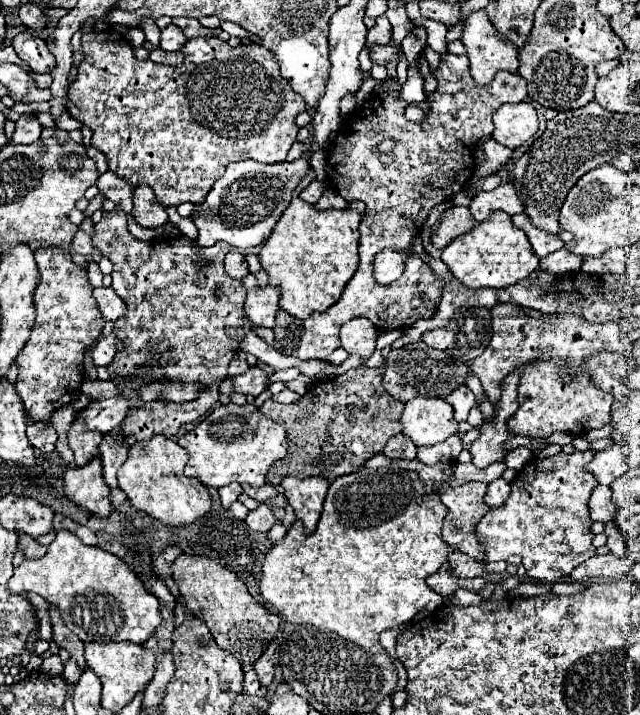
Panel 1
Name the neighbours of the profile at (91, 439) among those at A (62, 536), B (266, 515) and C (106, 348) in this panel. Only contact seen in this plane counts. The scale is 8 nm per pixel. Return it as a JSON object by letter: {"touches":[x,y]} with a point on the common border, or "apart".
{"A":"apart","B":"apart","C":"apart"}

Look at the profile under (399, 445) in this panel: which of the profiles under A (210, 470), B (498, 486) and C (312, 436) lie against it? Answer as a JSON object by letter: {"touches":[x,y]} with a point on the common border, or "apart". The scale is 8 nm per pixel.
{"A":"apart","B":"apart","C":{"touches":[389,439]}}

